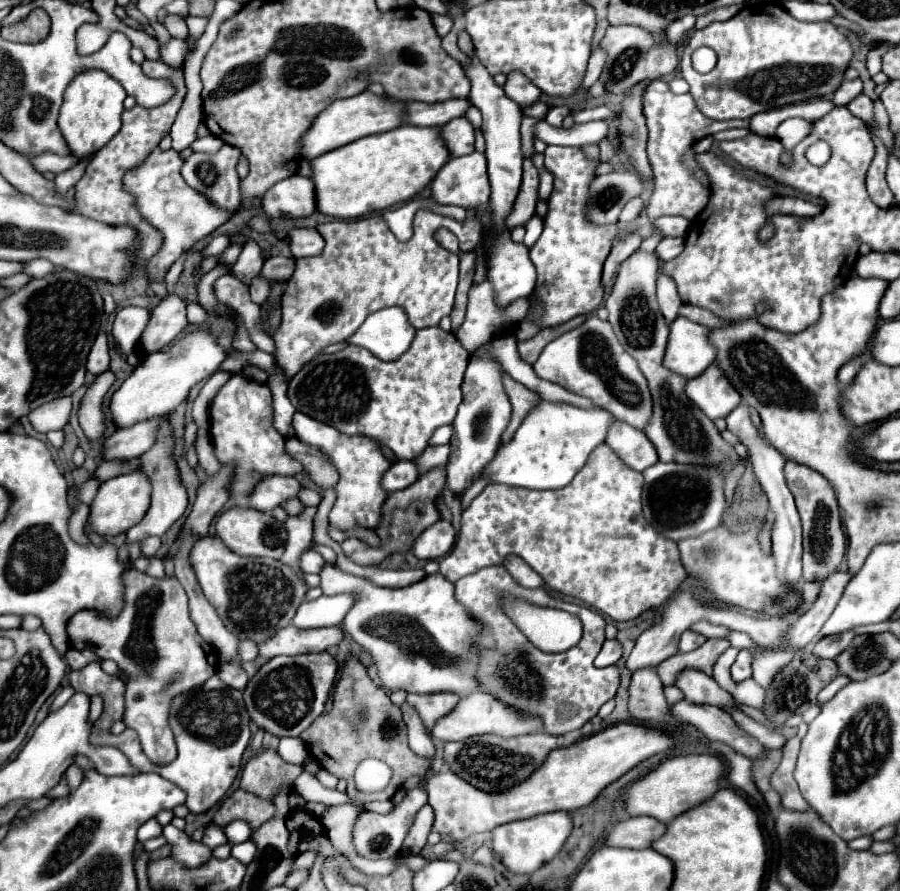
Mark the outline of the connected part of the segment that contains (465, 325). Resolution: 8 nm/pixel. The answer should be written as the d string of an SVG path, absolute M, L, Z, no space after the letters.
M487 281L475 283L469 291L469 305L465 321L455 329L455 337L471 353L473 345L483 345L501 331L505 325L521 323L527 315L529 299L517 299L505 311L493 303L493 291Z

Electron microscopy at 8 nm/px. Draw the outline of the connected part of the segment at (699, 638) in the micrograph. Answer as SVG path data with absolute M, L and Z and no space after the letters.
M687 630L681 635L681 641L679 641L679 653L689 653L697 647L701 647L703 643L707 641L707 637L695 633L695 631Z

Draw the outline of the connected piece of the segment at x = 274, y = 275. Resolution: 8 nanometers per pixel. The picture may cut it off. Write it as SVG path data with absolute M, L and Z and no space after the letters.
M275 255L275 257L269 257L263 265L263 275L267 279L277 279L277 281L287 281L295 271L295 259L293 257L281 257L281 255Z

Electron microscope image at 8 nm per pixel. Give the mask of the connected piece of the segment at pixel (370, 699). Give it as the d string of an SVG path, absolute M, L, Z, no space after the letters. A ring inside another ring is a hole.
M349 655L343 663L341 669L341 679L337 681L333 689L333 709L319 715L300 738L307 743L310 754L313 755L319 764L337 778L342 778L347 782L346 793L351 799L359 801L385 801L391 799L393 793L403 785L403 781L411 775L425 775L429 771L431 761L417 757L409 745L407 745L407 727L401 719L401 709L395 707L389 701L389 695L377 685L371 685L373 681L367 675L365 665L355 657ZM367 705L369 715L365 723L357 723L357 713L359 707ZM367 757L377 757L385 761L393 769L393 779L391 779L391 789L385 789L381 793L361 793L355 789L353 773L357 765L367 759Z

